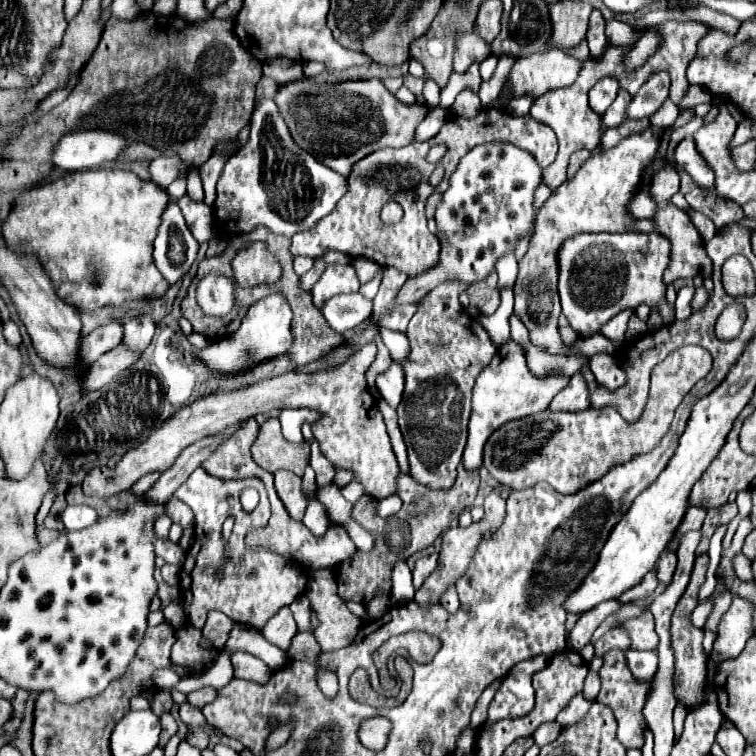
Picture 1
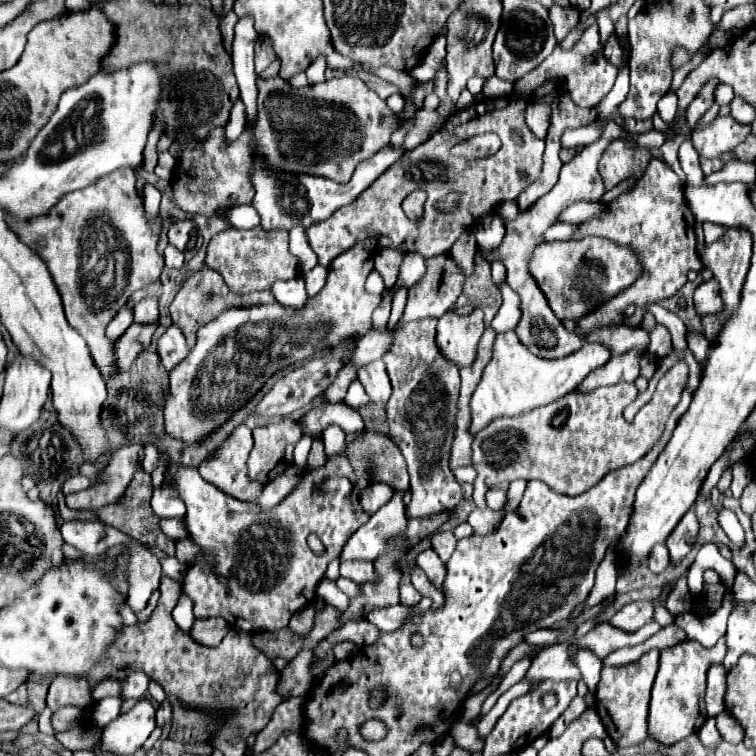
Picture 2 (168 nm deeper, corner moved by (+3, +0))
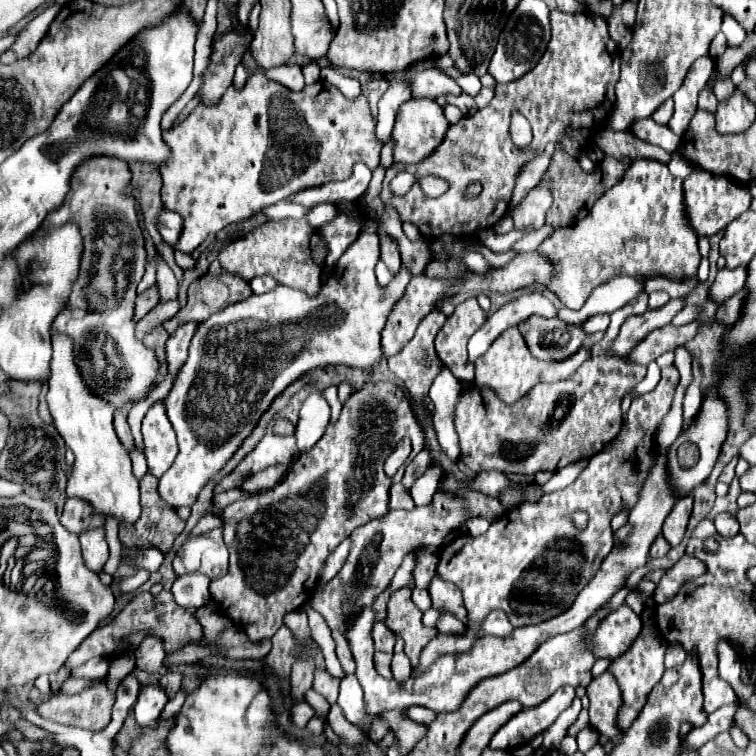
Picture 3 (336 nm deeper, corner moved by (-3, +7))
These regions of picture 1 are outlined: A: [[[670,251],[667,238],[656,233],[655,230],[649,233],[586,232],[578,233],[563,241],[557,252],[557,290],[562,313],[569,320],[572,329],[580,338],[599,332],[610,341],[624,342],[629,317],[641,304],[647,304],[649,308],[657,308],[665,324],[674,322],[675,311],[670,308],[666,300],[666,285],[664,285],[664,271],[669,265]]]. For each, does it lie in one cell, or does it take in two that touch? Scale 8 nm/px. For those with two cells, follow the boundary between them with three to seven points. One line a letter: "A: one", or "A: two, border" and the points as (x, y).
A: two, border (633, 309), (625, 308), (618, 312), (607, 320), (598, 331)

